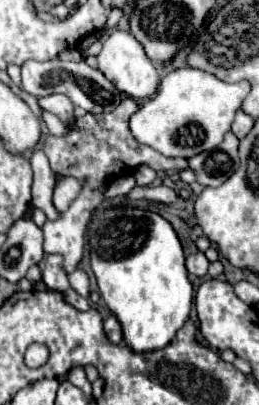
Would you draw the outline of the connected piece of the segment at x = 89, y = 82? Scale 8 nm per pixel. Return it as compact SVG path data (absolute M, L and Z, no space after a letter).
M25 61L21 67L23 77L23 91L27 91L33 97L45 97L51 93L63 93L67 95L75 105L83 107L89 113L109 113L121 103L121 93L115 89L111 81L105 79L105 75L99 69L89 67L85 61Z

